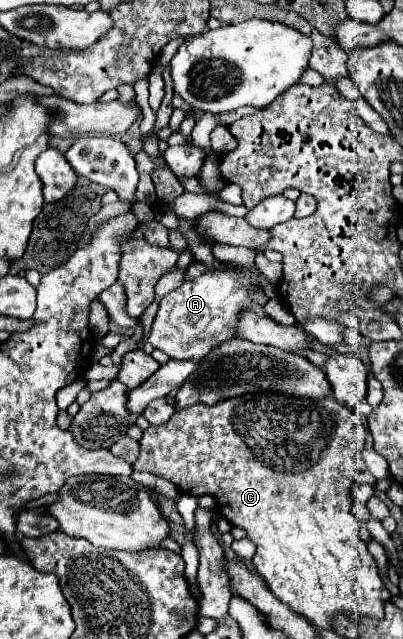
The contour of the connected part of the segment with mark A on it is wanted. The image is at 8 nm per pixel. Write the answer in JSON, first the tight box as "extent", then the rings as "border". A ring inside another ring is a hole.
{"extent":[147,263,265,361],"border":[[[235,263],[225,265],[227,269],[209,269],[197,279],[185,281],[179,289],[167,293],[159,301],[151,335],[147,339],[155,349],[161,349],[177,361],[203,361],[203,357],[207,357],[215,345],[237,337],[237,327],[243,311],[249,311],[255,303],[251,293],[247,293],[247,285],[255,285],[259,293],[265,293],[265,289],[257,283],[259,271]]]}

